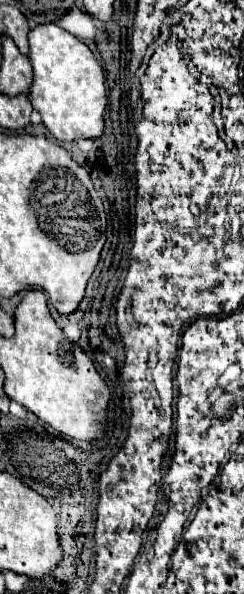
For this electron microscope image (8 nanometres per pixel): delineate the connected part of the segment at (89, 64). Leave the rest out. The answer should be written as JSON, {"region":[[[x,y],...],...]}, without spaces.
{"region":[[[43,23],[29,31],[29,61],[33,67],[29,101],[41,113],[47,131],[59,141],[99,137],[107,93],[103,69],[91,49],[57,23]]]}

